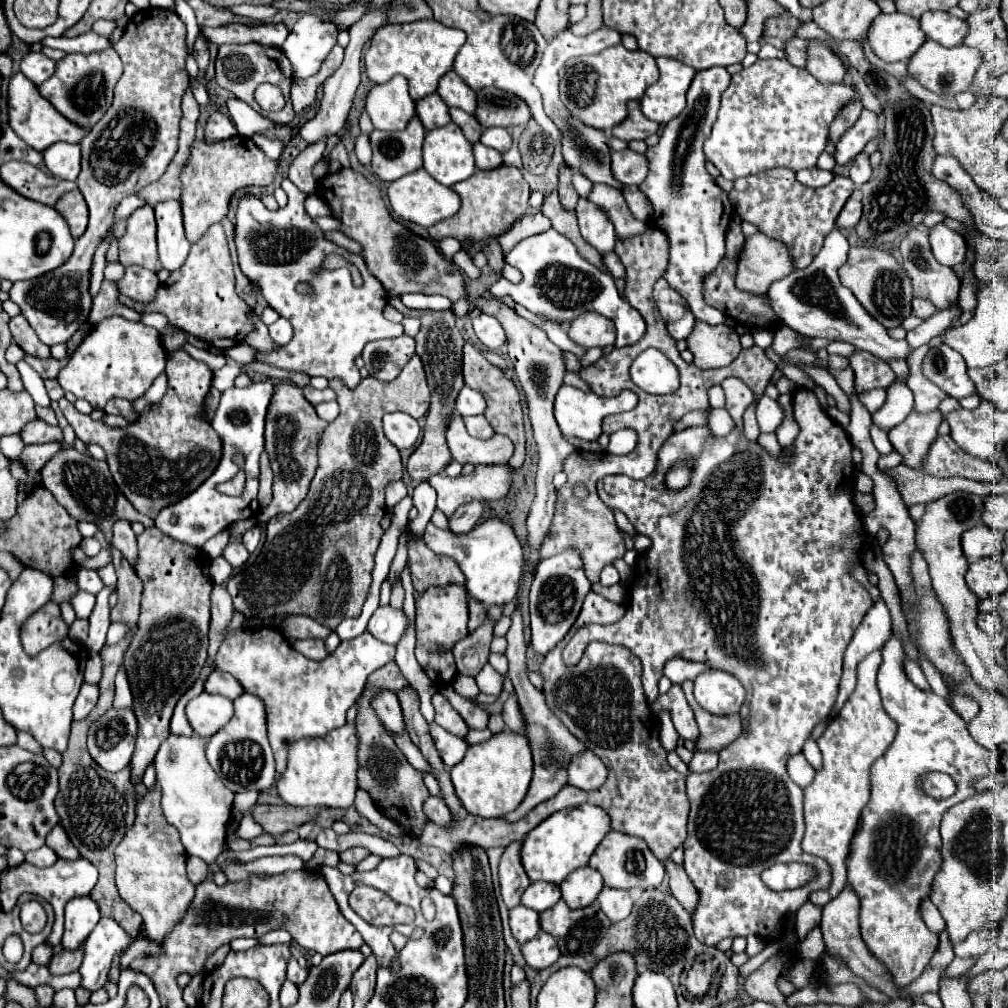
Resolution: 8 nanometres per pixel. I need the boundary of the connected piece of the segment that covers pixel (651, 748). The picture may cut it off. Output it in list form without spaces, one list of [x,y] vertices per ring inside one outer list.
[[[565,635],[565,639],[561,639],[541,663],[539,673],[545,683],[543,693],[549,709],[557,715],[557,719],[605,763],[609,769],[605,785],[595,791],[581,791],[565,785],[555,797],[539,803],[517,823],[507,823],[503,819],[483,819],[475,815],[457,819],[451,829],[439,829],[439,825],[427,823],[423,835],[419,837],[423,845],[435,845],[449,855],[455,855],[459,849],[469,845],[481,849],[507,847],[513,841],[521,841],[531,829],[535,829],[555,811],[579,807],[583,803],[603,807],[611,815],[611,827],[615,831],[645,839],[649,849],[659,859],[669,857],[675,847],[683,845],[687,837],[689,815],[685,775],[669,767],[667,753],[659,743],[659,721],[651,713],[643,695],[639,657],[635,657],[623,645],[593,641],[587,645],[581,661],[575,667],[567,667],[561,659],[561,651],[567,645],[567,639],[569,635]]]

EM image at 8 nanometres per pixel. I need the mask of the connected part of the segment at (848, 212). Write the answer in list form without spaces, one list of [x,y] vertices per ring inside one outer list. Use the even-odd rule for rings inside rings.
[[[857,195],[849,197],[849,201],[845,203],[843,211],[837,217],[837,227],[845,229],[845,227],[855,227],[861,219],[861,201]]]

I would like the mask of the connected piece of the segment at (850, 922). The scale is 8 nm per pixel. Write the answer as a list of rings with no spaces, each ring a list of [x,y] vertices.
[[[847,885],[833,901],[829,901],[829,903],[823,907],[821,929],[823,929],[823,939],[825,939],[827,949],[829,949],[831,953],[835,953],[855,975],[863,977],[869,987],[875,987],[877,991],[885,993],[885,995],[891,997],[891,999],[897,999],[897,997],[903,999],[903,997],[907,997],[901,987],[893,985],[891,975],[887,973],[885,965],[883,965],[879,959],[875,959],[875,957],[869,953],[867,945],[863,943],[861,933],[859,933],[859,897],[855,895],[853,889],[849,889],[849,885]]]

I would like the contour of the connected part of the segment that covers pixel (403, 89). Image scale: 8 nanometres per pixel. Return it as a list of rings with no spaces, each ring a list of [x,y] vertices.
[[[395,75],[383,85],[375,85],[369,95],[365,109],[381,131],[401,131],[409,119],[415,117],[415,101],[407,93],[407,79]]]

